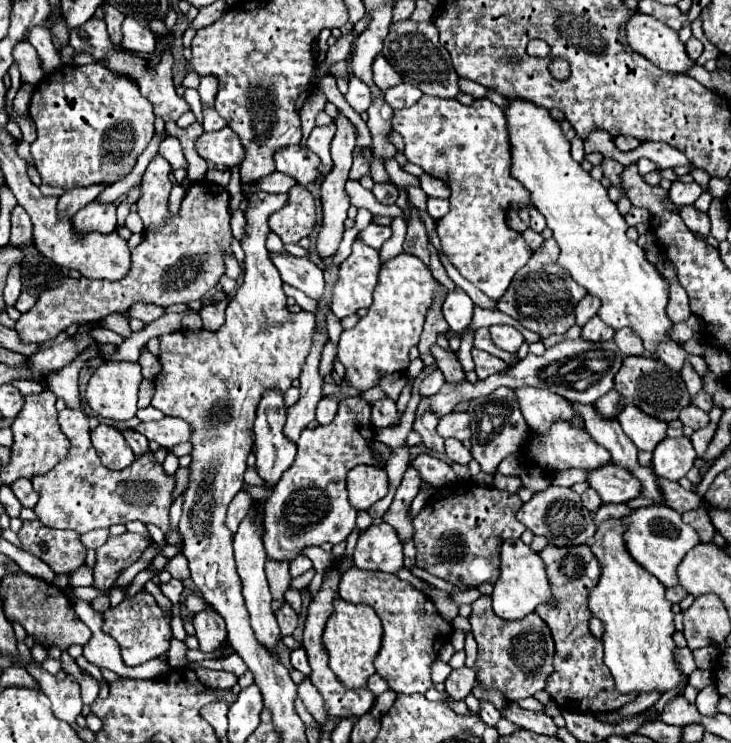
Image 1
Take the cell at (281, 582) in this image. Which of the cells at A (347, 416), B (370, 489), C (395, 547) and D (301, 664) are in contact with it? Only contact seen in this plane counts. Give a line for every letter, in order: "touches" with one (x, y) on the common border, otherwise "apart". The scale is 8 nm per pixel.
A: touches (279, 559)
B: apart
C: apart
D: apart

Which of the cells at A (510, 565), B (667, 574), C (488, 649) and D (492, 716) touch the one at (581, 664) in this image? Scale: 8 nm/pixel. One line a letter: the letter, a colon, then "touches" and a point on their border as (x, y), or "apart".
A: touches (548, 582)
B: apart
C: touches (554, 645)
D: apart

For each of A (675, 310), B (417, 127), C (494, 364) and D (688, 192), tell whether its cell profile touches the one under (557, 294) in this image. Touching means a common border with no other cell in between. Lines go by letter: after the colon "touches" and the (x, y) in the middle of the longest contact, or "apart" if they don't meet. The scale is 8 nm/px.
A: apart
B: touches (514, 274)
C: apart
D: apart

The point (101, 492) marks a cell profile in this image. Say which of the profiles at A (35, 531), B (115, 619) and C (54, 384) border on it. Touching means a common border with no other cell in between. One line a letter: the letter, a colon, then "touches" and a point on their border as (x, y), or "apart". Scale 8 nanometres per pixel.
A: touches (57, 528)
B: apart
C: touches (75, 408)

